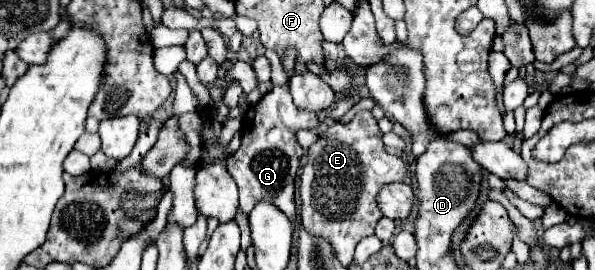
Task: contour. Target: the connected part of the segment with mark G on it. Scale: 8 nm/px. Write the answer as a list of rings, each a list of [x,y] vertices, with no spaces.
[[[274,86],[272,92],[262,96],[262,100],[254,108],[254,114],[250,114],[248,110],[244,116],[242,148],[228,160],[228,172],[232,174],[240,190],[240,208],[252,210],[258,200],[268,200],[288,216],[292,226],[296,226],[294,180],[302,158],[302,146],[296,140],[296,132],[318,128],[324,122],[326,114],[314,114],[296,108],[290,90],[280,86]]]

